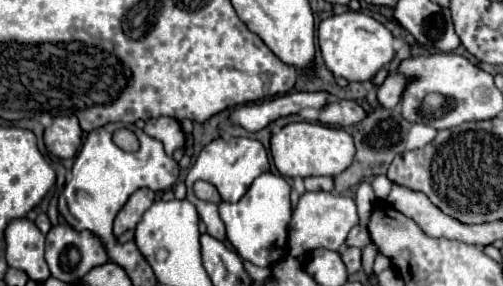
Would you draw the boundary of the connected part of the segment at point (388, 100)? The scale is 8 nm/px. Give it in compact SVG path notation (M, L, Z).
M390 75L378 89L378 101L382 103L382 107L386 109L394 109L400 101L402 101L402 93L404 89L416 81L416 77L406 77L406 75Z

